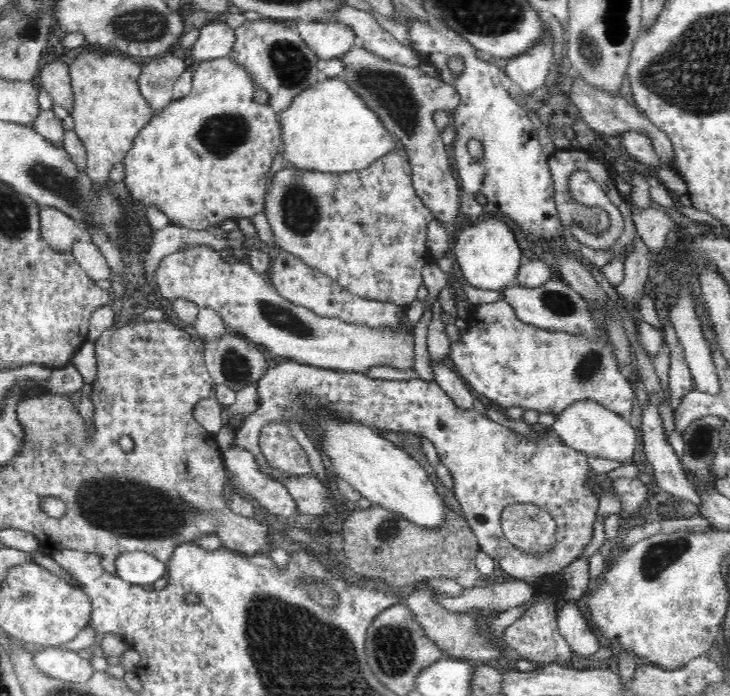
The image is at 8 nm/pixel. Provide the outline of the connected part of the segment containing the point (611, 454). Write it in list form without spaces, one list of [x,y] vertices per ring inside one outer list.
[[[578,400],[557,415],[551,430],[570,448],[578,449],[587,457],[608,458],[622,463],[633,461],[636,450],[636,432],[629,420],[596,400]]]

